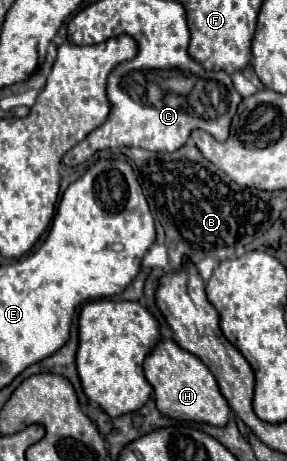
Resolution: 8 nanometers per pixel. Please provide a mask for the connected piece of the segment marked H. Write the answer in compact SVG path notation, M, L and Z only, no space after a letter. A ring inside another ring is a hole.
M159 340L145 358L143 370L149 384L155 388L155 400L161 414L181 420L207 422L213 426L225 426L229 422L227 400L221 396L209 368L195 354L179 348L173 340Z

